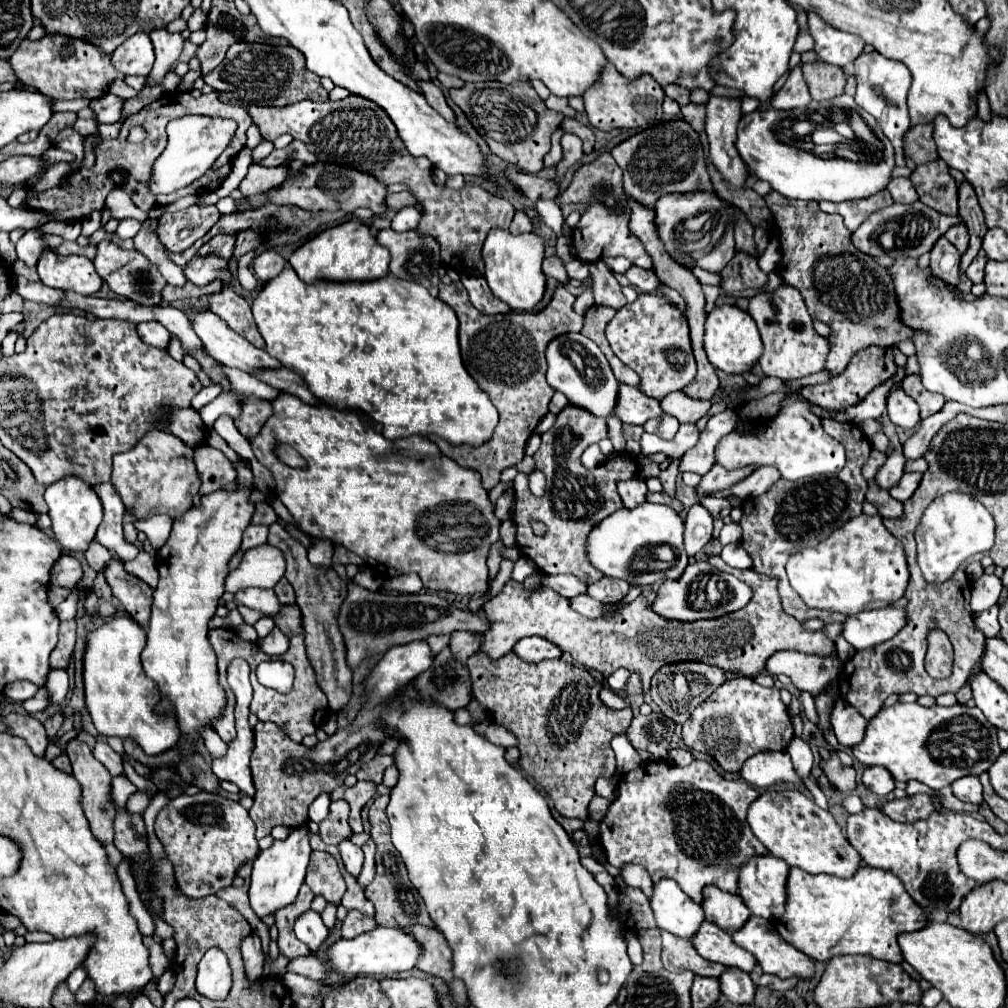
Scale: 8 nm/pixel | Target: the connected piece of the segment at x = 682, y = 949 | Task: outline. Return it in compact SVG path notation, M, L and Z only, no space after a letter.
M661 929L663 937L663 963L669 971L683 971L689 969L695 975L705 975L705 977L719 977L725 967L721 963L713 963L697 955L693 945L687 939L681 939L677 935L671 935L669 931Z

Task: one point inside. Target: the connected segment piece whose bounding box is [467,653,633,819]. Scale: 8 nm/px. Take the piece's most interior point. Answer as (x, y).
(564, 731)

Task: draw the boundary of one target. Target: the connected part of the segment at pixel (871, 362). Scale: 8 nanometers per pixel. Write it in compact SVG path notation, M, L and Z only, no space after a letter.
M873 345L873 347L857 351L857 355L851 357L845 371L839 373L833 381L825 383L825 385L807 385L799 393L805 395L805 399L813 401L815 405L819 405L819 407L823 407L827 411L845 411L847 407L861 403L865 399L865 395L869 391L873 391L873 387L877 387L879 383L887 381L893 375L895 375L893 351L889 347L875 347Z

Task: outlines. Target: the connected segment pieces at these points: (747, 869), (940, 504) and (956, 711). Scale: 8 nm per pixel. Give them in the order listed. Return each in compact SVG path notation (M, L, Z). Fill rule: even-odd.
M767 853L749 857L739 871L739 889L749 911L763 919L775 919L785 911L785 879L789 865Z
M953 491L939 495L917 527L917 563L925 581L945 583L969 557L989 551L995 543L995 521L991 513L969 493Z
M919 703L881 707L879 713L869 719L863 741L853 745L851 751L855 759L867 767L885 767L895 781L917 779L935 791L951 785L959 777L981 775L1001 755L997 729L977 707L923 707Z

